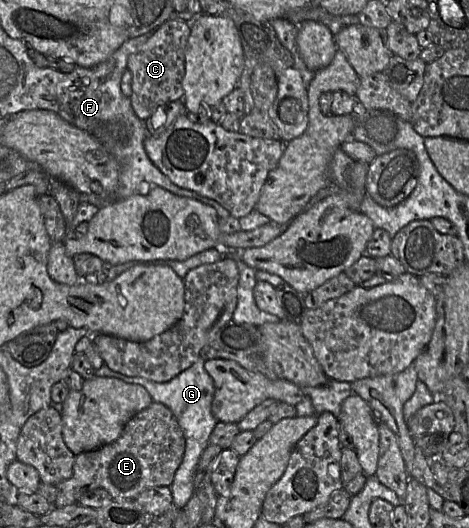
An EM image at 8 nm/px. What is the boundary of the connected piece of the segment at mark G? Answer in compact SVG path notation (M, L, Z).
M199 359L188 369L181 372L168 382L157 383L147 380L142 377L129 377L119 372L111 370L108 366L103 366L96 370L96 377L111 377L117 378L129 384L136 384L144 387L150 394L154 403L161 403L168 407L177 419L184 437L185 437L185 452L182 463L178 467L174 480L170 486L173 496L173 509L182 510L189 499L194 494L194 476L199 459L209 445L209 437L218 423L213 416L211 407L214 395L214 382L204 368L205 361Z

